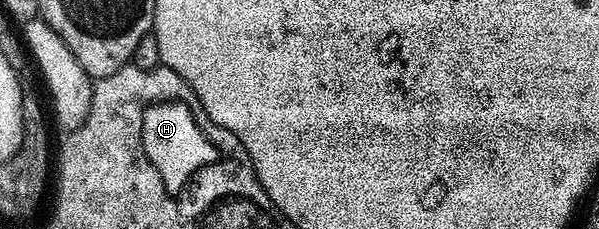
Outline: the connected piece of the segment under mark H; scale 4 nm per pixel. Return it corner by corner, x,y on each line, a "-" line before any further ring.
161,106
161,108
149,110
149,114
145,118
145,144
147,144
151,158
155,160
155,162
151,162
151,168
157,170
157,176
159,176
159,172
163,172
163,176
181,174
187,178
187,174
191,174
199,164
203,164
207,160
249,160
239,139
231,132
227,132
227,128
215,124
215,120
211,120
205,110
195,112
195,126
193,126
191,116
189,116
189,106

